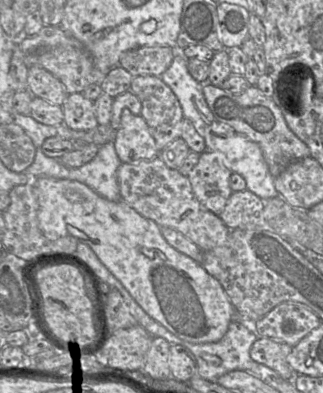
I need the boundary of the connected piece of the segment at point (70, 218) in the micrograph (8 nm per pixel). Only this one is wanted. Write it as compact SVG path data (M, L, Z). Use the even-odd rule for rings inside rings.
M37 177L32 179L32 183L39 202L39 229L45 237L58 239L73 236L87 243L141 308L178 338L201 344L217 342L224 337L230 323L236 318L236 310L223 287L208 274L201 263L173 248L163 237L157 223L145 218L121 200L109 201L75 180Z

